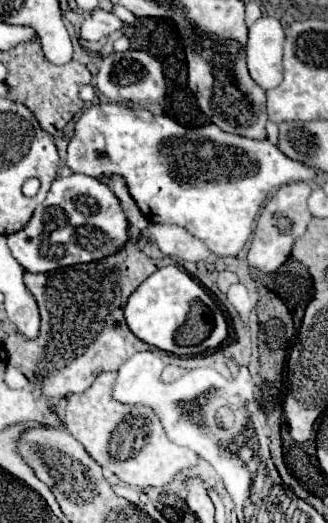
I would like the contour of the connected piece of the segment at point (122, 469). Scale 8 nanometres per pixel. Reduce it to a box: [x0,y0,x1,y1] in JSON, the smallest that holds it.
[63,373,195,487]

